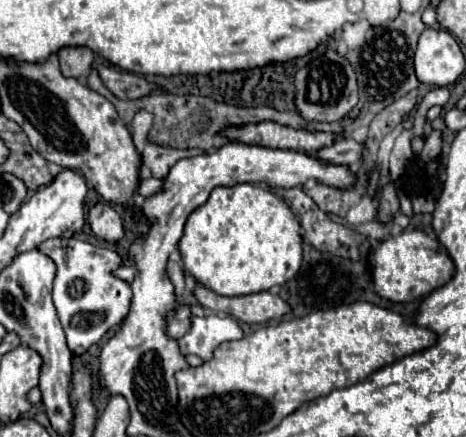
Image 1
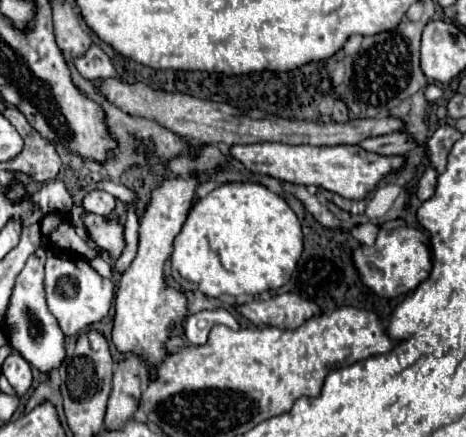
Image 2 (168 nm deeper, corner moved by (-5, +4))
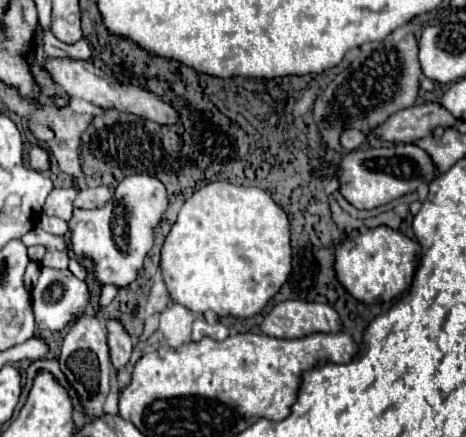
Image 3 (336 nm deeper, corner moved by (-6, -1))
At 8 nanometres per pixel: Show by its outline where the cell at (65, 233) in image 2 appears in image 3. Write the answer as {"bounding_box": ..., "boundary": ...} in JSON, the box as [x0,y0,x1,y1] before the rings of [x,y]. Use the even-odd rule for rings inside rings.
{"bounding_box":[38,214,68,236],"boundary":[[[42,214],[38,226],[42,230],[46,230],[48,234],[54,234],[54,236],[64,236],[68,232],[68,224],[56,216],[48,216],[48,214]]]}

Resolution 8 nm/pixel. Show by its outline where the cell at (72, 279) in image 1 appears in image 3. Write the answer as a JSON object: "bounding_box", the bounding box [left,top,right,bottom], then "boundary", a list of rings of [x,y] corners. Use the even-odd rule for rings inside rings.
{"bounding_box":[32,268,92,332],"boundary":[[[54,268],[40,270],[40,278],[32,290],[32,310],[38,330],[60,332],[66,326],[74,324],[78,318],[82,318],[90,306],[92,306],[92,292],[84,280],[78,280],[70,270],[54,270]]]}

